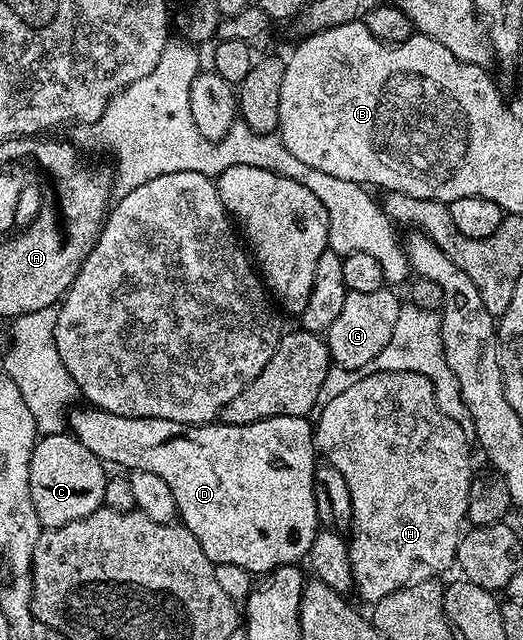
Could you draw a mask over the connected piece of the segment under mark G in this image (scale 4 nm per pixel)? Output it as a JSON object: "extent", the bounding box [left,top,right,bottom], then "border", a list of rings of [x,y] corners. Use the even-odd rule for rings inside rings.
{"extent":[325,289,401,368],"border":[[[391,289],[377,293],[353,293],[348,291],[345,305],[341,305],[341,317],[325,333],[325,342],[330,349],[332,362],[343,368],[359,368],[381,353],[381,349],[393,337],[393,325],[401,306],[401,300]]]}

